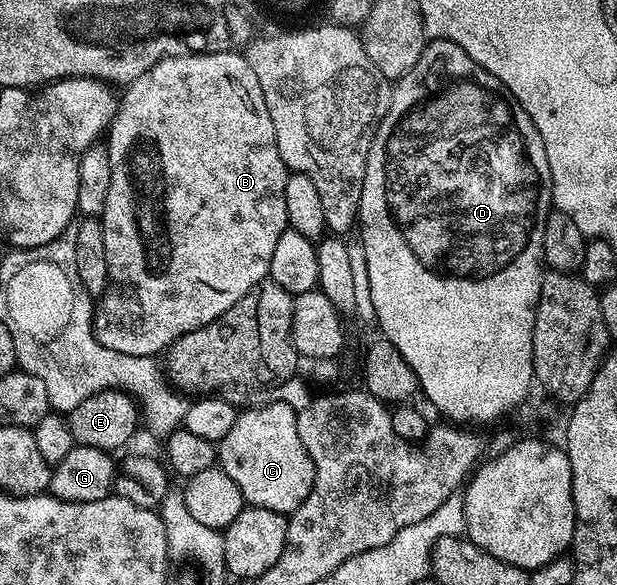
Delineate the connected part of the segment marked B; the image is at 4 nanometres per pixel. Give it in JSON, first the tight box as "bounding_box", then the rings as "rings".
{"bounding_box":[94,51,290,356],"rings":[[[210,51],[202,55],[175,55],[158,61],[142,77],[133,79],[122,91],[116,116],[106,135],[110,157],[110,193],[106,193],[106,209],[102,216],[106,237],[106,265],[108,266],[108,290],[99,296],[94,311],[96,339],[106,349],[127,355],[159,356],[167,352],[174,341],[202,325],[210,325],[234,301],[238,301],[254,285],[269,278],[270,257],[278,245],[278,237],[289,230],[286,217],[286,181],[290,174],[288,166],[278,153],[278,141],[274,137],[274,121],[270,121],[270,109],[266,109],[266,97],[262,97],[262,85],[254,77],[247,58],[235,51]]]}

